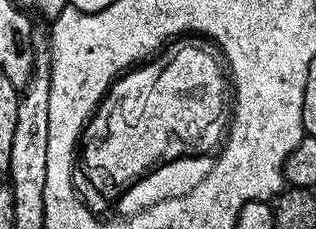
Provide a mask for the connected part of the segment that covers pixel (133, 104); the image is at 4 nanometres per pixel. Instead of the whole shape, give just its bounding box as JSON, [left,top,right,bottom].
[79,34,231,196]

